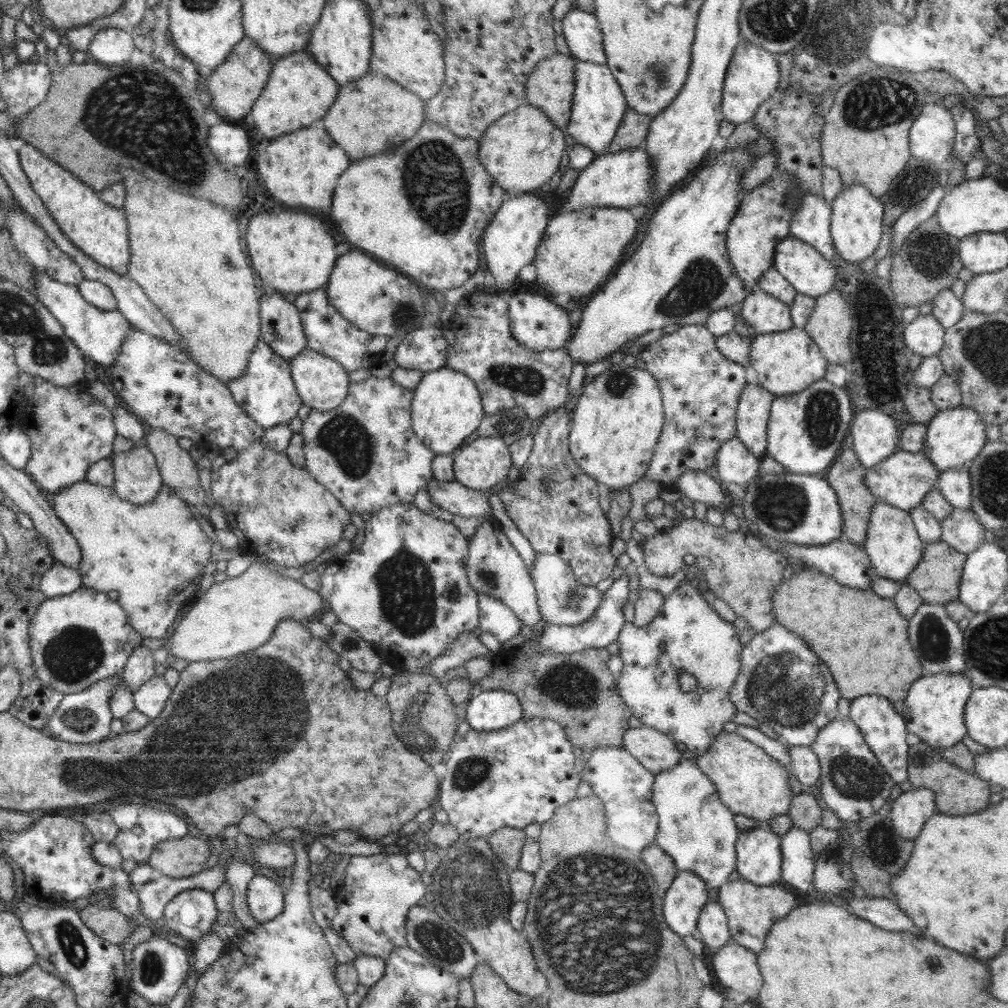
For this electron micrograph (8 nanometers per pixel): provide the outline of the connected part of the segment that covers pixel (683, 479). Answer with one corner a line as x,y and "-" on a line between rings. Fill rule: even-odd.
686,471
676,480
675,486
683,499
690,502
704,502
708,507
715,506
724,509
729,503
720,483
713,479
705,471

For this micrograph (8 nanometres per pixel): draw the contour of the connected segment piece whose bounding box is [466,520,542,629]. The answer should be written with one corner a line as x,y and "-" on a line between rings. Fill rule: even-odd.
487,520
480,525
472,537
468,538
468,560
466,561
466,576
468,582
477,594
486,594
500,600
520,621
523,626
531,629
542,616
536,604
536,592
529,570
524,565
518,551
508,541
497,523

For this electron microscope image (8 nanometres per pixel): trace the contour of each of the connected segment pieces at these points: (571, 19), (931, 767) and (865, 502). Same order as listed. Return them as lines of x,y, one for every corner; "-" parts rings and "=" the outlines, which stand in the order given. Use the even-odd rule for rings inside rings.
573,8
562,19
562,34
574,57
594,64
606,64
603,32
594,13
=
925,743
912,745
908,749
908,780
912,788
929,788
935,796
938,812
948,816
964,816
977,813
990,805
990,783
982,780
976,773
966,772
948,762
936,750
=
846,443
842,453
837,456
834,464
830,466
826,478
838,497
843,520
843,538
848,539
855,545
864,544
867,537
869,518
871,517
871,508
878,502
865,484
866,471
867,468
858,460
854,449

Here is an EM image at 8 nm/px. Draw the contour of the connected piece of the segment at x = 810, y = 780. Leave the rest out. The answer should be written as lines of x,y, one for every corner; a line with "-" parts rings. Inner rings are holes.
794,746
787,750
791,758
790,772
805,789
814,786
821,775
818,757
809,746

